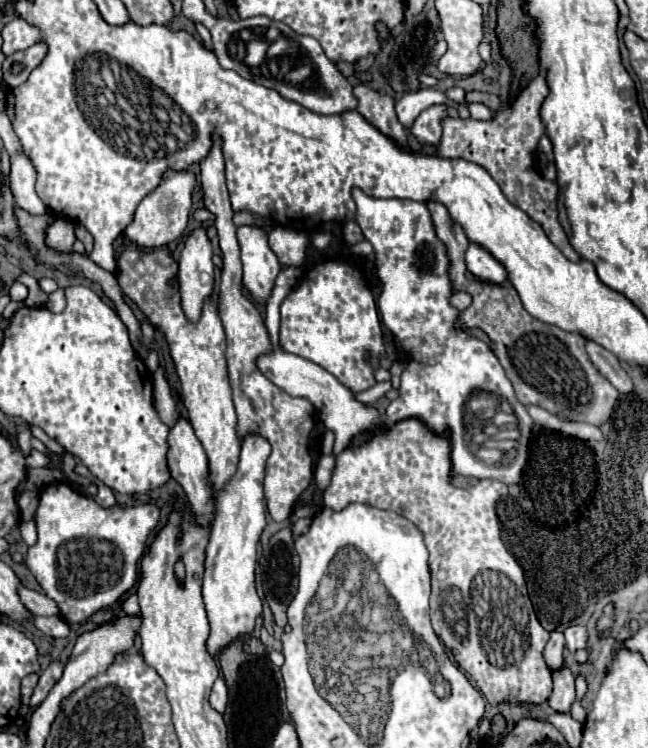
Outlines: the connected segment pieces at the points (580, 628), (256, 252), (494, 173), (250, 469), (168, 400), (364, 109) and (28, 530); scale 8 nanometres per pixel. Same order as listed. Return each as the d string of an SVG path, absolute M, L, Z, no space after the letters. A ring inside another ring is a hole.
M584 624L568 626L568 628L564 630L564 636L566 636L566 646L568 646L572 652L584 648L586 642L588 642L588 630L586 630Z
M256 224L238 228L238 242L244 264L244 286L256 302L266 304L281 264L268 244L268 232Z
M542 70L534 80L530 80L526 84L526 88L512 102L504 104L498 112L494 112L492 120L446 118L442 122L444 132L442 132L442 140L438 144L438 156L464 158L464 160L484 166L490 172L490 176L498 182L504 196L514 206L524 210L532 220L542 224L550 242L570 262L578 262L580 256L570 246L568 236L558 222L558 212L556 212L558 186L556 186L556 182L542 178L542 174L534 168L534 152L538 148L540 136L546 132L542 118L540 118L540 106L546 100L548 92L550 92L550 88L546 82L546 70Z
M262 436L244 438L238 470L224 486L224 490L216 496L216 518L212 522L212 534L206 546L204 564L204 604L210 620L210 636L206 640L206 650L214 658L236 638L252 634L256 618L262 616L262 600L258 598L254 588L254 570L256 546L266 526L262 480L268 454L270 444Z
M158 368L152 378L154 378L154 408L158 412L158 418L166 426L170 426L176 420L176 404L174 404L174 398L172 398L172 392L164 378L162 368Z
M364 84L354 86L354 96L358 100L356 110L378 130L382 130L392 140L398 140L398 144L406 146L406 128L398 122L394 112L394 98L388 94L382 94L378 90L372 90Z
M34 520L21 522L19 529L21 538L28 547L33 546L37 542L37 527Z

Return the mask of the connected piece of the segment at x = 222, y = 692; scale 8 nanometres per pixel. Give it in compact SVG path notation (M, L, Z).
M220 676L220 678L214 682L214 686L212 686L212 694L210 694L210 706L212 706L216 712L224 712L226 702L228 702L228 688L226 688L224 678Z

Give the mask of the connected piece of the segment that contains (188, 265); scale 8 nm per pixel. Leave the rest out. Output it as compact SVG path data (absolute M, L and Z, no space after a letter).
M204 228L190 232L178 264L178 292L182 310L190 322L198 322L204 302L214 290L212 246Z

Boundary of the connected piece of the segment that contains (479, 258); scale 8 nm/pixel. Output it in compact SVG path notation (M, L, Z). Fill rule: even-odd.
M474 242L466 250L466 270L484 282L502 284L506 280L504 266Z

